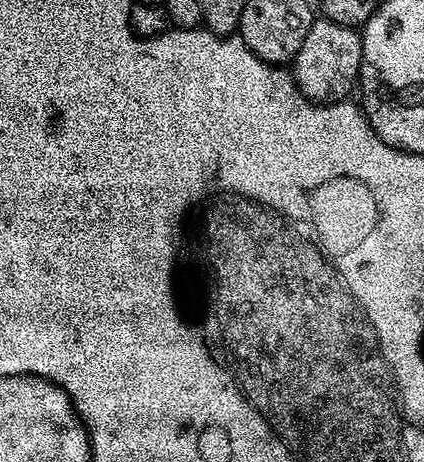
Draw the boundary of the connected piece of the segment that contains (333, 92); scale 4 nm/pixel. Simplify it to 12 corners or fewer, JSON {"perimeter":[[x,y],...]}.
{"perimeter":[[313,18],[290,70],[313,103],[357,86],[362,35]]}

